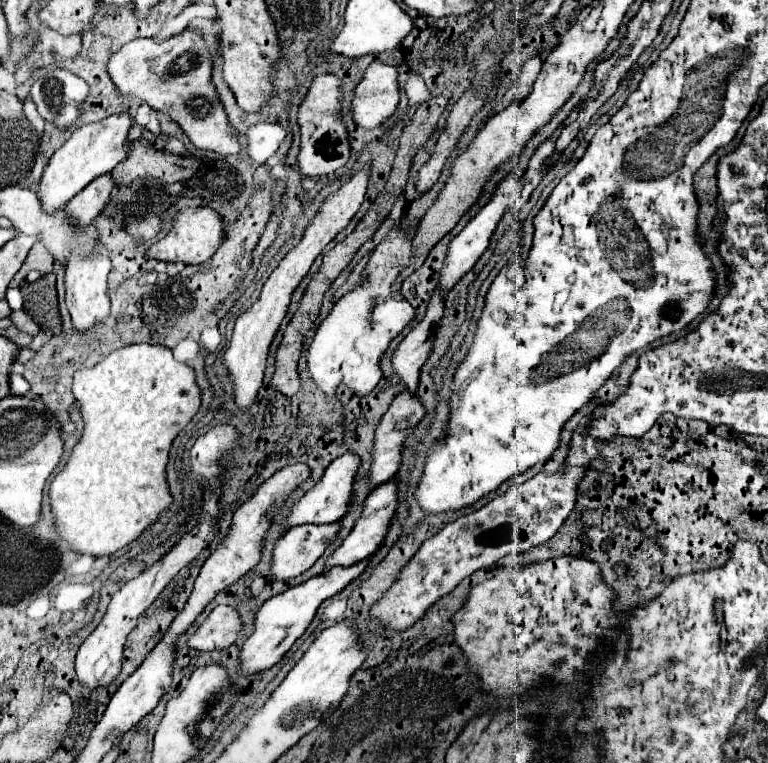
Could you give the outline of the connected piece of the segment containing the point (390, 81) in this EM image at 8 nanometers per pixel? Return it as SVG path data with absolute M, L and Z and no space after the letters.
M371 64L355 88L353 118L363 128L377 128L389 120L399 106L397 68L389 64Z

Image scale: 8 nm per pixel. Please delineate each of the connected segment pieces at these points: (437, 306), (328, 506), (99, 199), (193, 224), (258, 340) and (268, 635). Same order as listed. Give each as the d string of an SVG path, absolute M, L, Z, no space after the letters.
M441 288L433 292L433 300L429 302L425 318L405 336L393 356L393 370L405 382L409 392L417 390L419 384L419 370L427 362L433 350L435 338L435 324L441 320L445 308L445 300L441 296Z
M345 452L343 456L339 456L337 460L333 460L329 464L329 468L325 470L321 482L309 490L291 510L291 516L287 520L287 526L301 526L301 524L327 524L327 522L339 522L351 508L353 504L353 484L355 484L355 476L357 470L361 466L361 458L355 456L353 452Z
M111 174L99 176L97 180L93 180L93 184L89 184L89 188L83 188L77 196L73 196L73 200L69 200L67 212L71 212L81 226L91 224L93 218L99 216L101 208L107 204L113 186L115 184Z
M189 208L189 210L183 210L177 214L171 232L147 250L147 258L163 260L163 262L201 264L201 262L207 262L215 254L215 250L219 248L223 238L225 238L223 220L215 210L211 210L211 208Z
M369 168L359 170L345 186L341 186L339 192L335 192L333 196L329 196L325 200L325 204L321 206L319 214L311 220L311 226L307 226L303 240L283 258L283 262L275 268L275 272L265 282L257 304L253 304L247 312L243 312L237 318L235 330L233 330L233 338L231 338L229 348L225 352L223 364L227 366L227 370L231 374L231 380L235 384L235 402L237 402L237 406L241 410L249 410L249 406L253 404L253 400L257 396L257 390L261 388L269 346L271 346L271 342L273 342L273 338L275 338L275 334L277 334L277 330L279 330L279 326L281 326L287 310L289 310L291 296L293 296L295 288L307 276L311 264L323 252L323 248L341 230L347 228L347 224L351 222L351 218L355 216L355 212L363 204L363 200L365 200L365 188L367 188L367 178L369 178Z
M371 556L353 566L335 566L331 570L327 570L319 576L313 576L307 582L303 582L295 588L289 588L287 592L277 594L271 600L267 600L255 618L255 632L241 648L241 672L255 674L255 672L275 666L291 650L291 646L303 636L303 632L311 624L313 616L317 614L317 608L331 596L339 594L355 578L359 578L363 574L363 570L367 568L369 560L371 560Z

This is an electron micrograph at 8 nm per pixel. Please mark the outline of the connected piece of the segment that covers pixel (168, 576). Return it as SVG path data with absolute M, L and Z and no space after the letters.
M202 513L199 519L198 526L195 527L198 534L187 534L179 540L179 544L165 554L159 562L155 562L153 566L149 566L141 576L129 580L113 598L111 604L103 616L103 620L99 622L99 626L87 636L87 640L79 646L77 652L77 660L75 660L75 672L77 672L77 680L81 686L95 690L101 686L109 686L121 672L121 662L123 662L123 644L127 640L127 634L137 626L137 618L153 604L153 600L157 598L157 594L173 580L173 576L185 568L187 564L191 564L213 540L213 536L199 536L208 535L212 524L212 518Z

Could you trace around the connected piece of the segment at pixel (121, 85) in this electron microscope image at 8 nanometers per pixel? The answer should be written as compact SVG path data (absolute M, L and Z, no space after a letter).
M185 28L161 42L153 38L131 40L111 56L107 68L123 96L135 96L151 108L169 114L197 148L223 156L241 152L237 130L229 124L215 84L211 82L213 60L199 30Z

